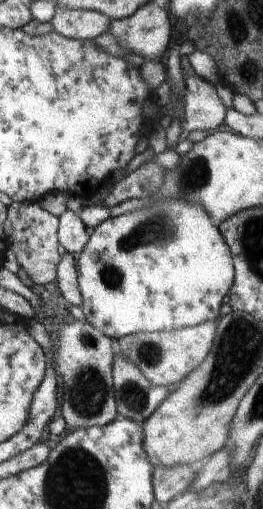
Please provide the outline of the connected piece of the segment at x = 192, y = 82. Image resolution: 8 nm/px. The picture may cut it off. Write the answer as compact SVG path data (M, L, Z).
M182 69L185 75L185 87L184 87L184 99L186 100L185 115L182 124L182 131L214 131L218 129L225 121L225 114L227 113L226 107L223 105L216 89L213 85L210 85L208 81L198 78L196 76L187 75Z

